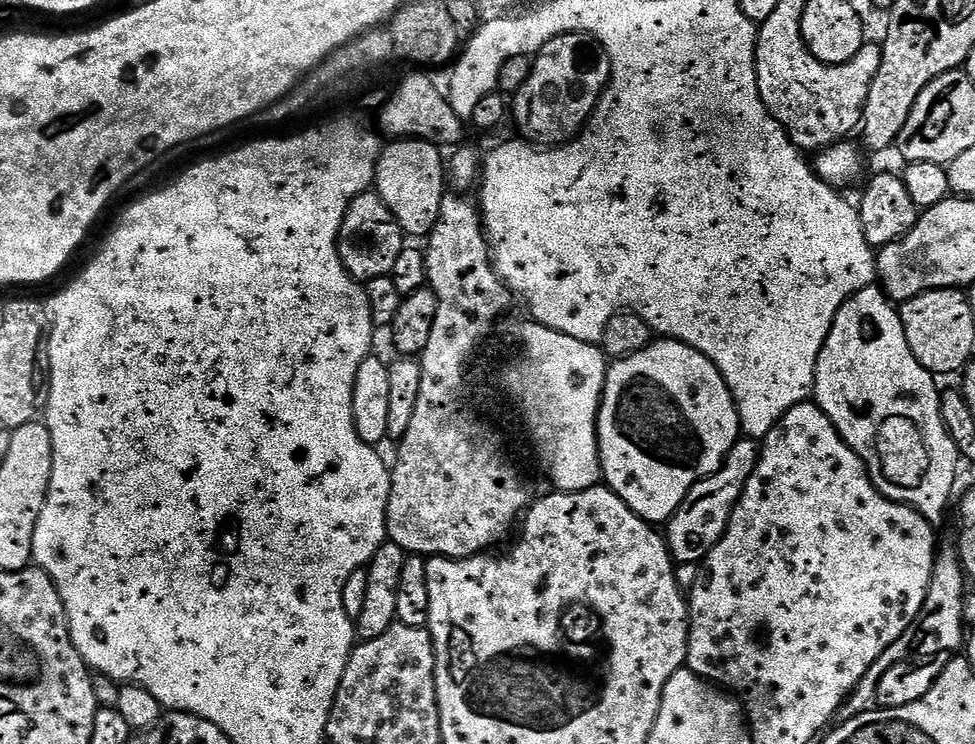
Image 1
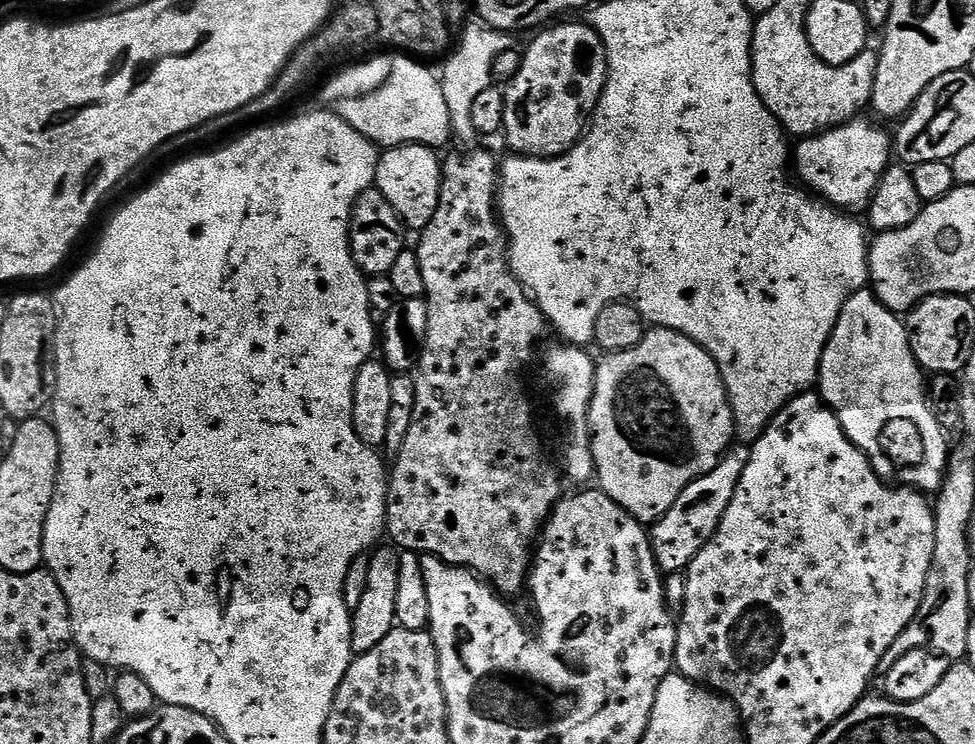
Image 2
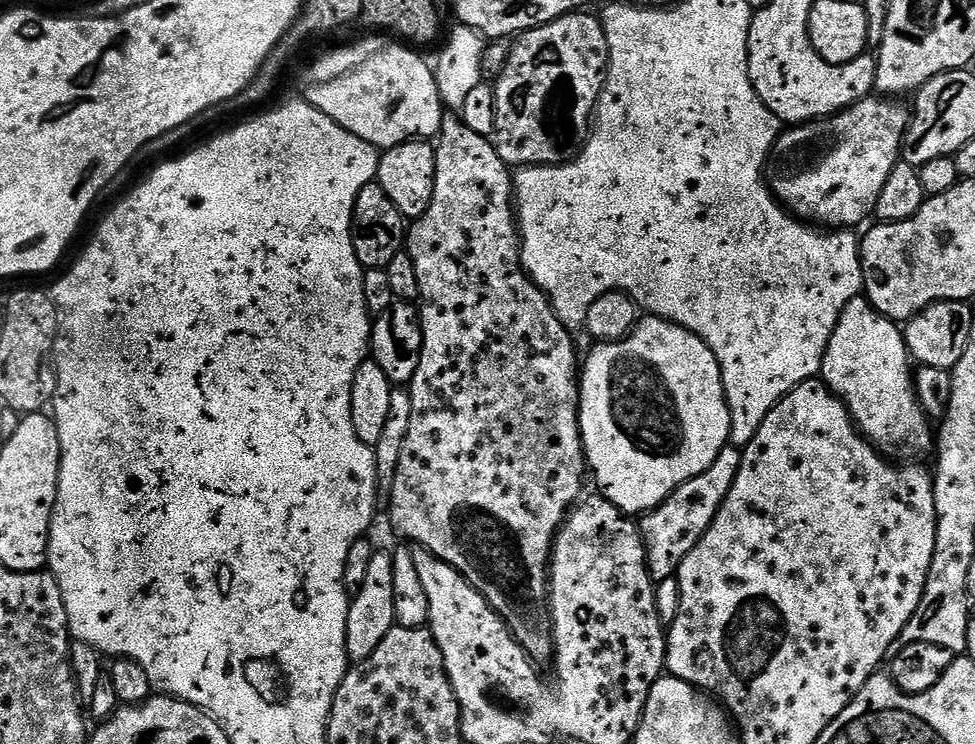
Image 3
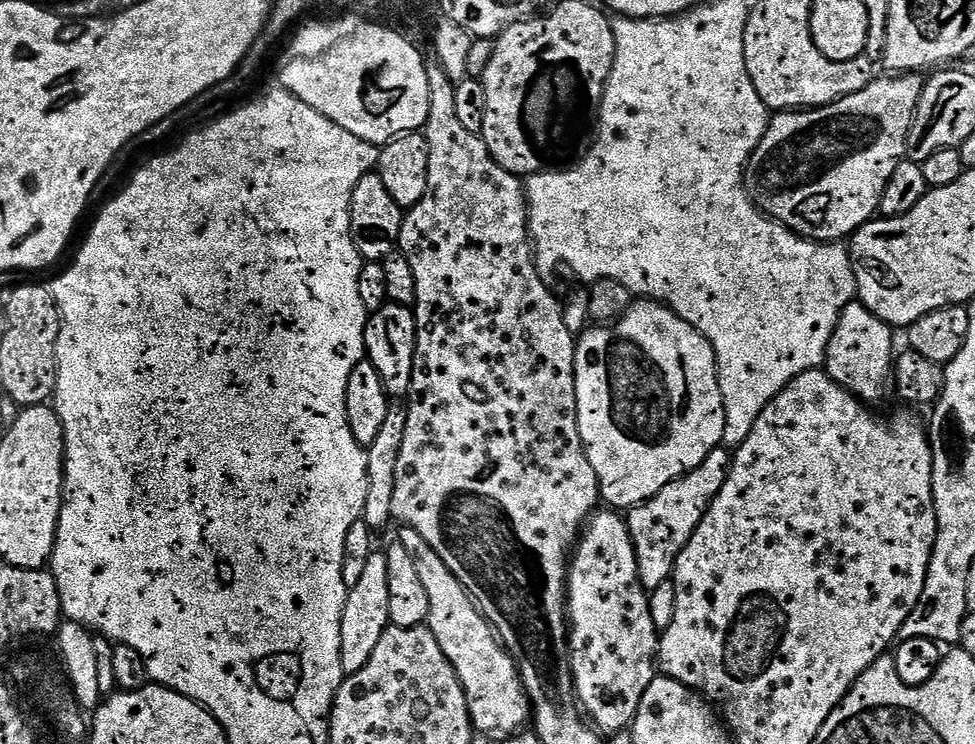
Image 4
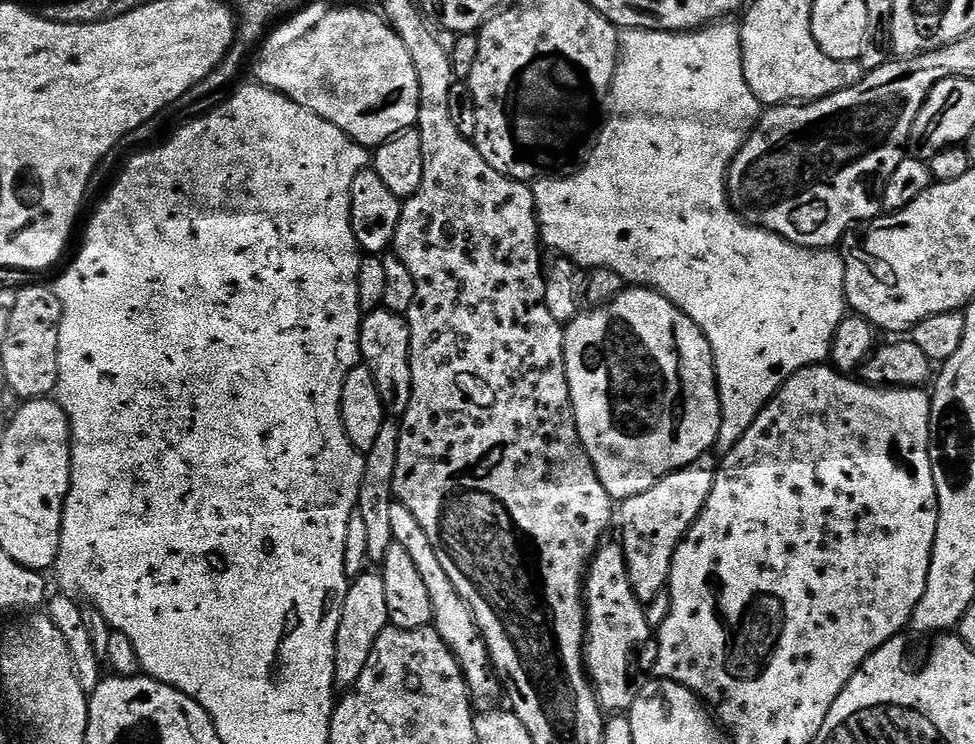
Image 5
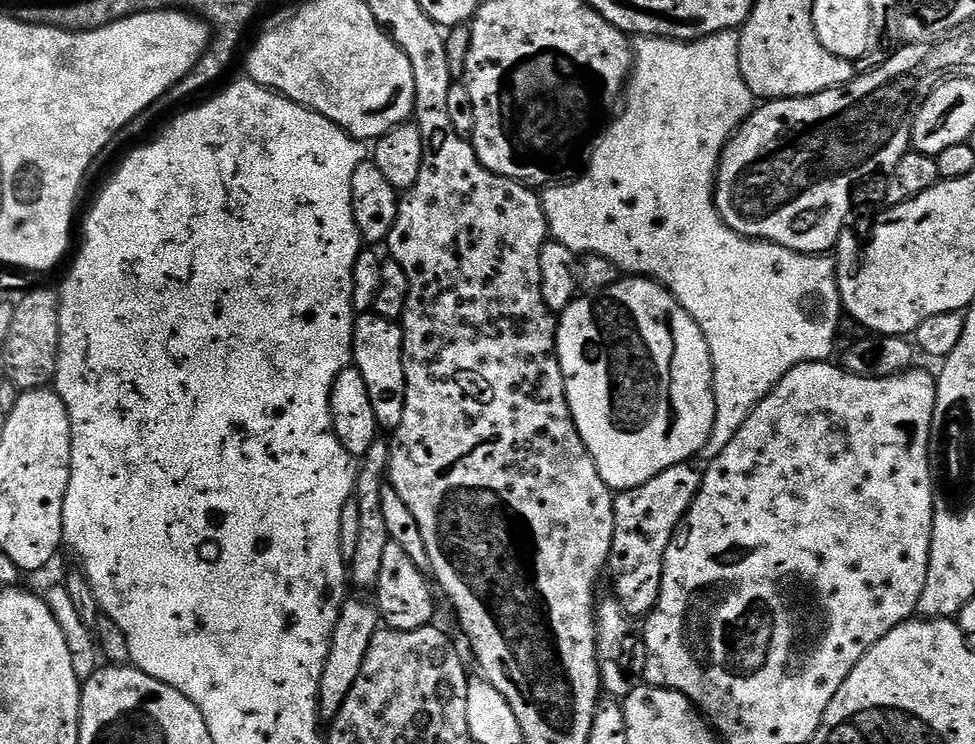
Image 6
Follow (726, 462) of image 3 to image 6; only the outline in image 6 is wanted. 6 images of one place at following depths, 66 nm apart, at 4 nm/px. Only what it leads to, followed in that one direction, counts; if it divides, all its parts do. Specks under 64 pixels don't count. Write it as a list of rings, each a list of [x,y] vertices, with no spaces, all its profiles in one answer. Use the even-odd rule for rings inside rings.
[[[691,463],[670,466],[650,482],[614,496],[614,542],[608,559],[607,575],[612,575],[614,598],[630,618],[647,617],[656,607],[662,590],[666,550],[692,499],[700,492],[702,479]]]

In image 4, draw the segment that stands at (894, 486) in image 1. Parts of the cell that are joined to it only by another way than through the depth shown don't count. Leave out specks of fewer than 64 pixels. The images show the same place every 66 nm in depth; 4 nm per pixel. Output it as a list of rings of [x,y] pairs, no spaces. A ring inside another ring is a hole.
[[[847,304],[838,318],[838,326],[834,326],[834,334],[826,350],[824,368],[830,379],[862,401],[882,399],[884,391],[890,388],[894,363],[892,335],[894,332],[890,325],[882,322],[882,318],[878,318],[870,310],[866,310],[864,304]]]

